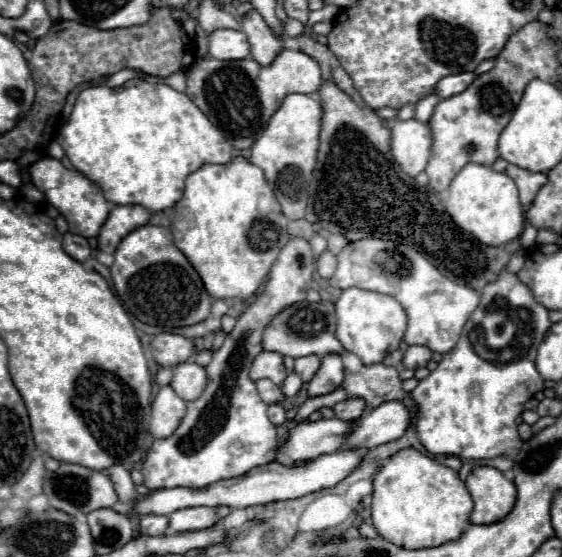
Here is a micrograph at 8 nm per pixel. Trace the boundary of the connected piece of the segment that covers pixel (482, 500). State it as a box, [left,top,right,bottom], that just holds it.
[465,466,517,524]

